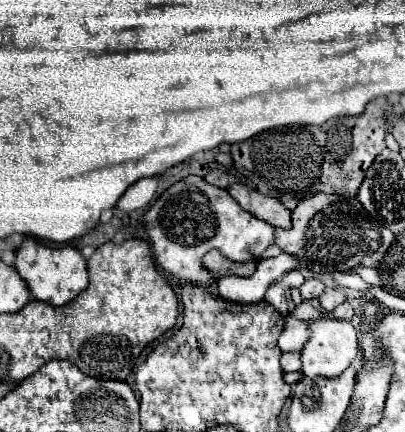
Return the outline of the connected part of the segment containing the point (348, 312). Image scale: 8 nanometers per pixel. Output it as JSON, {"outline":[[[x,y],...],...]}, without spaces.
{"outline":[[[346,300],[346,302],[342,302],[340,306],[336,306],[332,314],[334,314],[334,318],[338,318],[338,320],[352,320],[354,308],[352,308],[352,304]]]}

